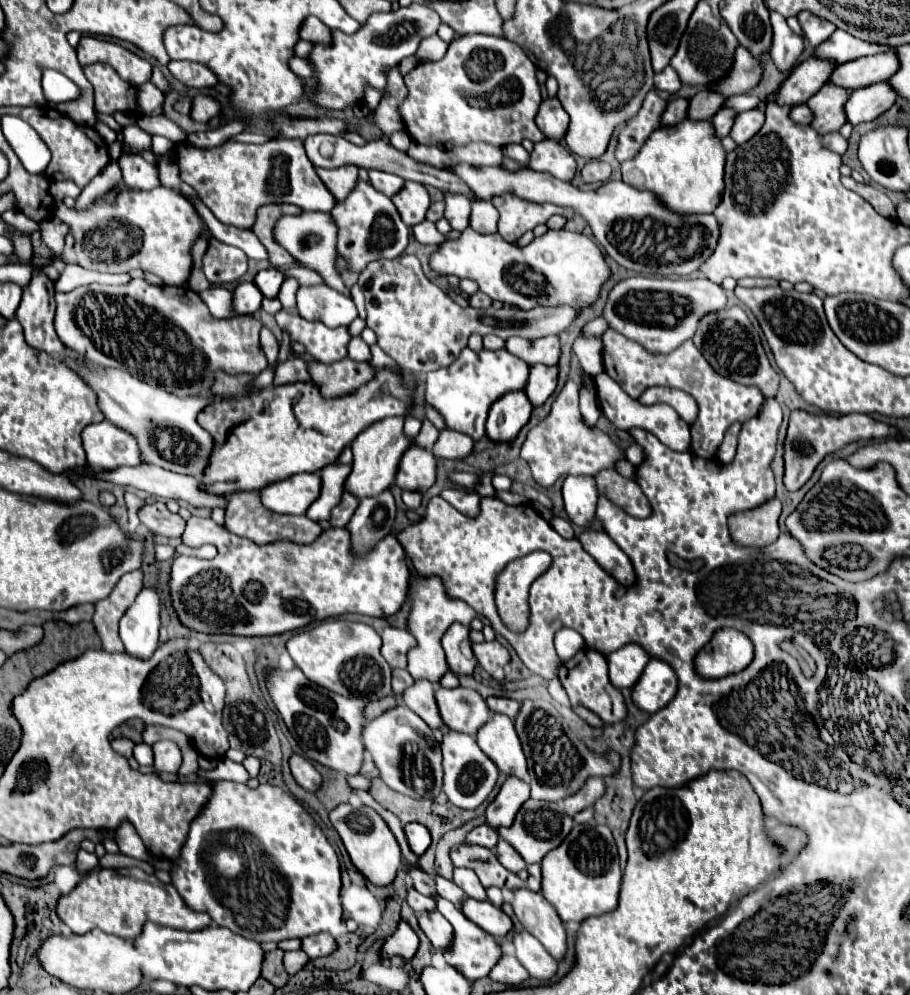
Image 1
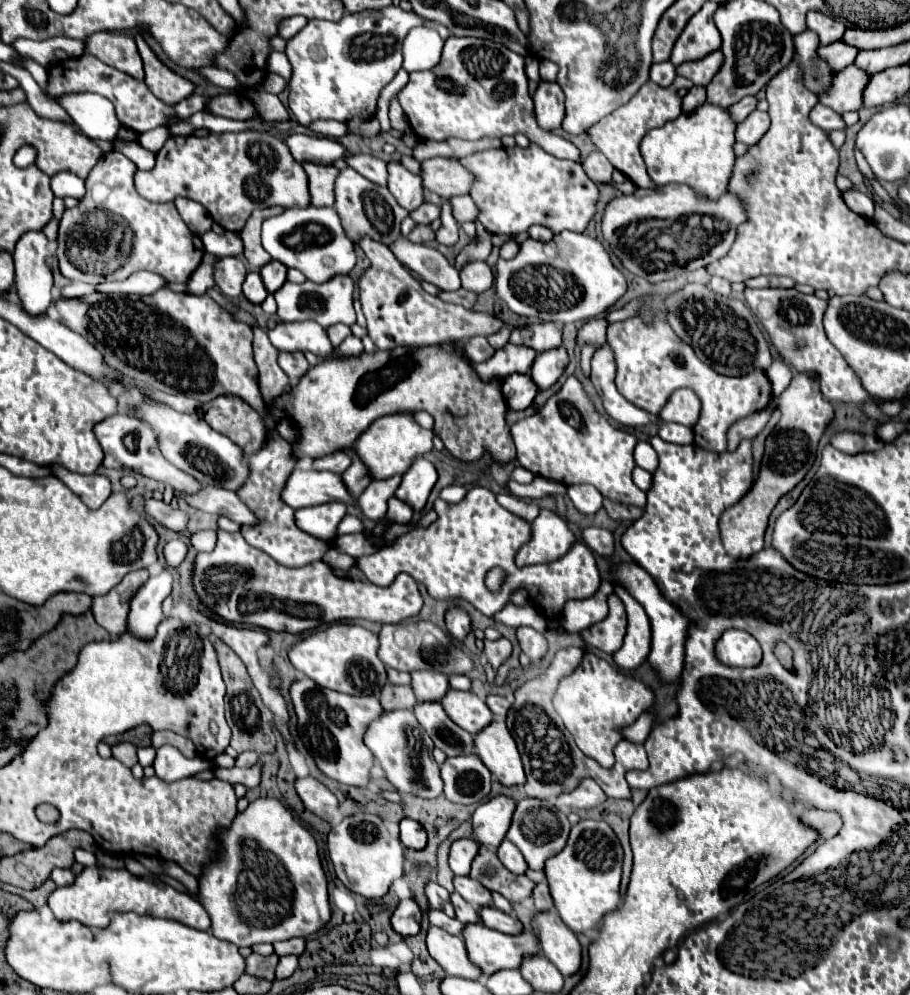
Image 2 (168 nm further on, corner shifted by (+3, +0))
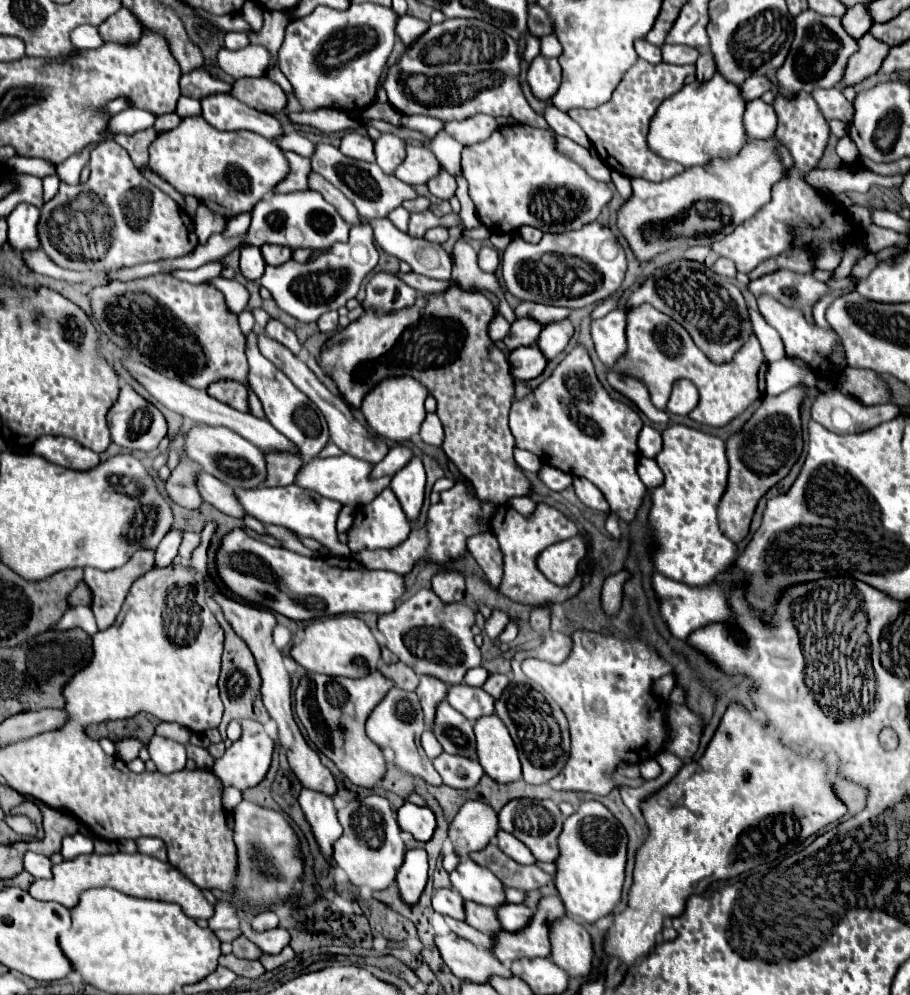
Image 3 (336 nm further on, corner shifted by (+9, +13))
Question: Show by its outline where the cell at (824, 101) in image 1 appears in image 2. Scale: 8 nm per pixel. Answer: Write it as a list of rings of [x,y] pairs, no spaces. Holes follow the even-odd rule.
[[[850,65],[842,73],[834,75],[834,81],[826,93],[818,95],[818,103],[834,109],[836,113],[858,111],[862,107],[862,89],[870,77],[858,67]]]

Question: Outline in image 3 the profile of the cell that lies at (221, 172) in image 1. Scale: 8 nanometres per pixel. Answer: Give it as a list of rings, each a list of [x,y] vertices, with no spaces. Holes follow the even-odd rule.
[[[186,116],[178,128],[160,132],[150,144],[150,166],[178,192],[198,198],[224,218],[250,212],[288,174],[284,152],[272,140],[248,130],[220,132],[202,116]]]

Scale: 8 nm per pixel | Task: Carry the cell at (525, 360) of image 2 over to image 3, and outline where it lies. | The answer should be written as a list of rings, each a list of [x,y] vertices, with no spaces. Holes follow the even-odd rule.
[[[518,318],[512,324],[512,328],[510,328],[508,336],[504,338],[504,342],[510,350],[516,350],[520,346],[532,346],[532,344],[536,344],[540,330],[542,330],[540,322],[536,322],[532,318]]]

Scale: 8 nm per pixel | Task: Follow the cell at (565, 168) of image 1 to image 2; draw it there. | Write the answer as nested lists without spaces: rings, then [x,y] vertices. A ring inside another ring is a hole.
[[[530,145],[526,149],[522,147],[500,147],[490,149],[484,153],[476,153],[462,159],[462,165],[468,167],[476,175],[476,183],[472,185],[472,199],[480,207],[480,223],[488,233],[504,233],[504,235],[518,235],[528,231],[530,225],[544,225],[550,227],[554,233],[560,233],[564,229],[582,233],[588,225],[588,221],[594,215],[594,203],[598,199],[598,187],[594,181],[590,181],[582,169],[580,163],[566,161],[566,159],[554,159],[554,155],[546,153],[538,145]]]

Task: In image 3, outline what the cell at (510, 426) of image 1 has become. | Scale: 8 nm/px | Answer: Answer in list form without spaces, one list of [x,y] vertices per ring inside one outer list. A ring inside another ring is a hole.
[[[536,344],[512,350],[508,360],[512,366],[512,376],[516,380],[532,380],[532,378],[540,376],[548,362]]]

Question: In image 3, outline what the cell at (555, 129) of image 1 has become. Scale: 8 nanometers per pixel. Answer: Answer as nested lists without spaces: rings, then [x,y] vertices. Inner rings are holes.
[[[536,56],[530,62],[528,84],[530,84],[536,98],[550,100],[556,94],[556,88],[560,86],[560,80],[562,80],[562,76],[560,76],[558,58]]]

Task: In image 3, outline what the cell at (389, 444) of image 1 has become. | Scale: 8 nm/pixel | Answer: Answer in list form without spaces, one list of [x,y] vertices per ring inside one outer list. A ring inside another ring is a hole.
[[[392,376],[386,382],[376,384],[376,388],[372,388],[368,396],[364,396],[360,410],[366,416],[370,428],[378,436],[384,436],[386,440],[402,442],[402,440],[410,440],[412,436],[420,432],[420,426],[426,418],[426,410],[424,410],[426,396],[428,396],[428,390],[424,390],[418,380],[404,378],[404,376],[398,376],[398,378]]]

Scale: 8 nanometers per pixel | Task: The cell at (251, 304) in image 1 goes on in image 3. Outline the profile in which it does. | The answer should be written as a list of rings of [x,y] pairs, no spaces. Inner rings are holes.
[[[244,246],[240,256],[240,270],[248,280],[258,280],[264,272],[264,258],[256,246]]]

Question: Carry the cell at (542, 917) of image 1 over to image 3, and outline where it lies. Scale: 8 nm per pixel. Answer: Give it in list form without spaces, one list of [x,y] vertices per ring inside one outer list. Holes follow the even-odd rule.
[[[568,916],[564,920],[558,920],[552,926],[552,962],[560,966],[568,976],[582,978],[592,972],[592,960],[594,960],[594,948],[592,938],[584,930],[582,924],[576,924]]]

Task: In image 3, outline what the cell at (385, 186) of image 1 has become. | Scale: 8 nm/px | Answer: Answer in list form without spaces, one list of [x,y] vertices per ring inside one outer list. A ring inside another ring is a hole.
[[[346,132],[342,136],[340,150],[342,150],[342,154],[346,154],[350,158],[374,162],[374,142],[368,136],[364,136],[362,132]]]

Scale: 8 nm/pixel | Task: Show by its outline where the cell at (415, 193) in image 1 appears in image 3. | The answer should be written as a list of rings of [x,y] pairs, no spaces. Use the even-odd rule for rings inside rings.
[[[382,132],[374,140],[376,162],[386,174],[394,174],[394,170],[404,162],[404,140],[392,132]]]

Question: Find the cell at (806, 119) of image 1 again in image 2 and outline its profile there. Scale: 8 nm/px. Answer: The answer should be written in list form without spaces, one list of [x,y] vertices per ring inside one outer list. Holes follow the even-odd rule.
[[[816,103],[816,105],[812,107],[812,111],[810,111],[810,121],[812,121],[814,125],[818,125],[820,129],[824,129],[824,131],[846,129],[844,123],[842,123],[842,117],[840,117],[838,113],[834,113],[832,109],[820,105],[820,103]]]

